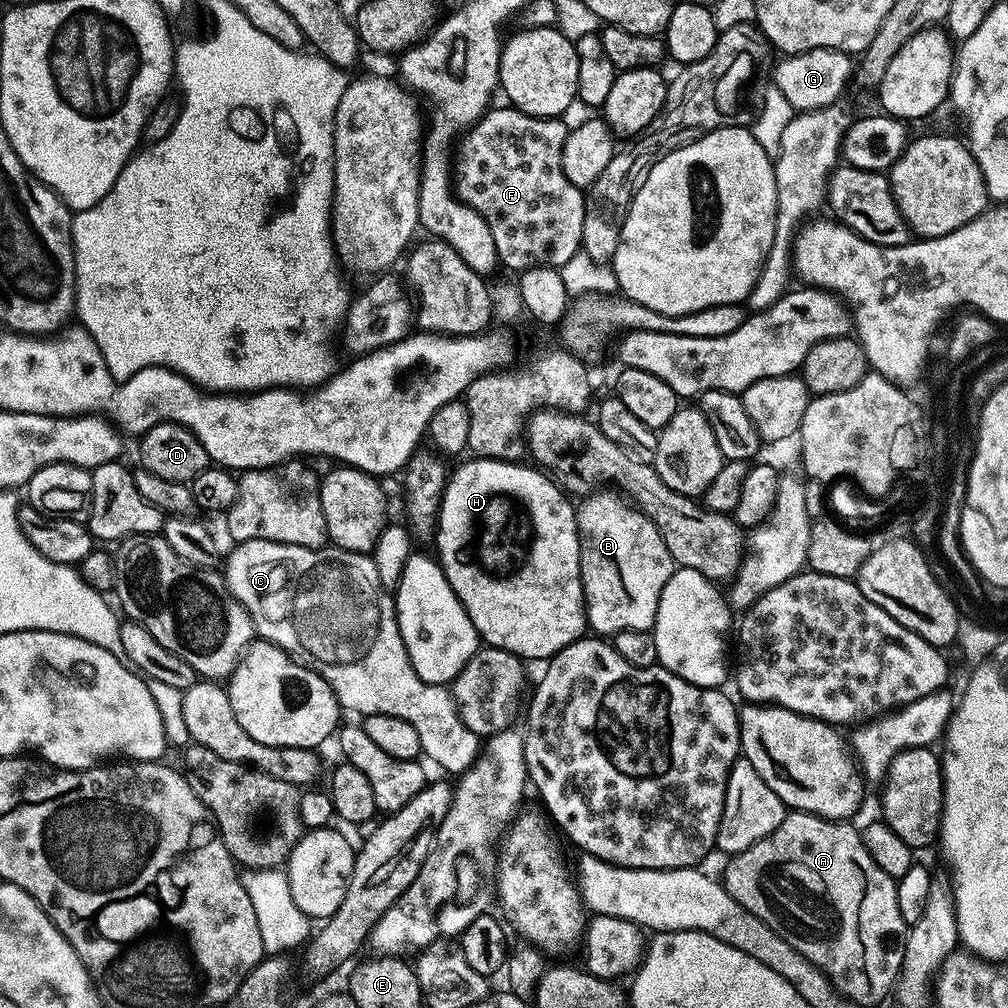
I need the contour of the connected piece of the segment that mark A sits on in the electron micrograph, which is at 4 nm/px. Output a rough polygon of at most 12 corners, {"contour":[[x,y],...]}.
{"contour":[[789,811],[726,891],[882,1003],[910,926],[852,822]]}

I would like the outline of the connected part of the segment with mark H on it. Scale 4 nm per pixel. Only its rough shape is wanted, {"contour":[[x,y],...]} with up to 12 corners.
{"contour":[[539,467],[447,477],[438,563],[485,645],[586,632],[575,503]]}

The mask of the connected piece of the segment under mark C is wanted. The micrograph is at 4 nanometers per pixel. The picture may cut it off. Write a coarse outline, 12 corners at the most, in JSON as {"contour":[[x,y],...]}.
{"contour":[[242,540],[259,639],[463,774],[482,752],[414,670],[371,555]]}

